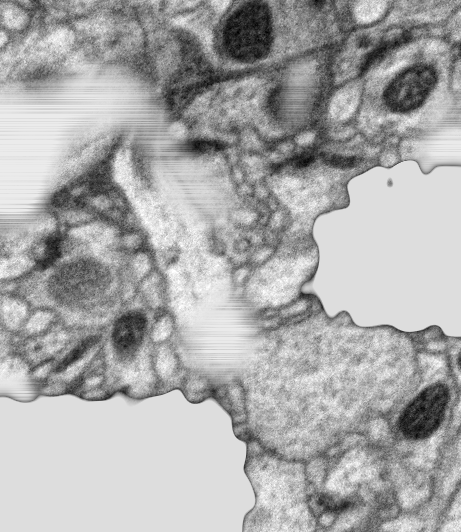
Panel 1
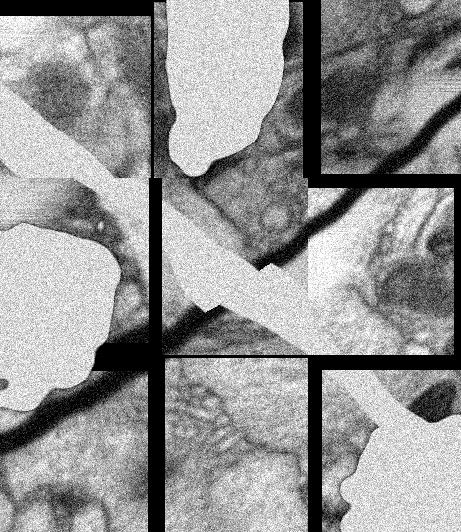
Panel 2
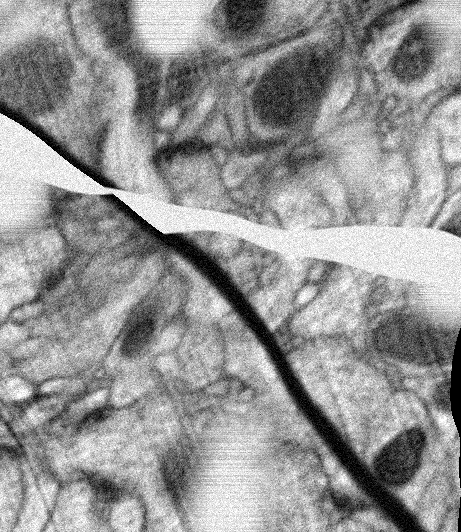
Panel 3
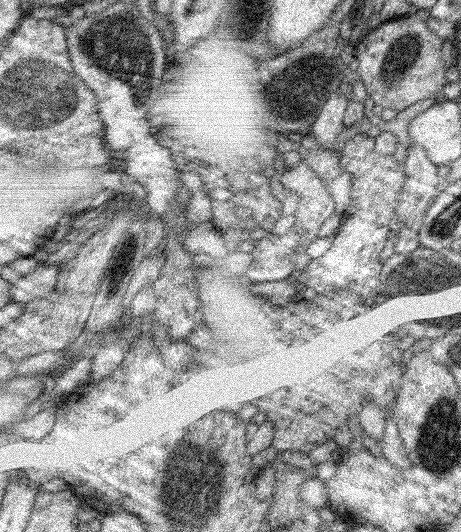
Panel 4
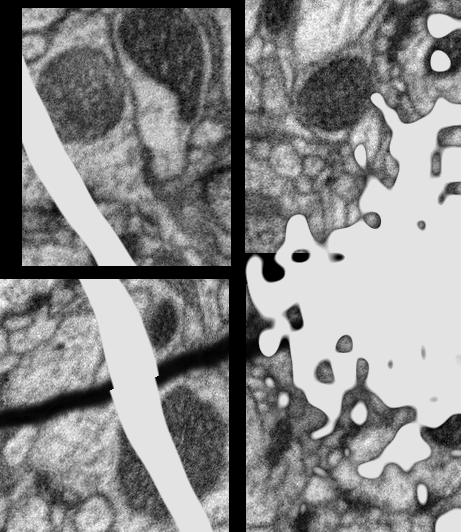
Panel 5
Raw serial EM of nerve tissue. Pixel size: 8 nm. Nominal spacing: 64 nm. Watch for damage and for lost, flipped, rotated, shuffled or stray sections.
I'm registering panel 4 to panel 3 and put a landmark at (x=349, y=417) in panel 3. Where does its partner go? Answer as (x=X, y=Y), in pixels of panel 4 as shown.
(x=374, y=391)

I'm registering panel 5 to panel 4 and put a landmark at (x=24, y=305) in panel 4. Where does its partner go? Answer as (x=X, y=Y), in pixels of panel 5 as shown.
(x=30, y=355)

